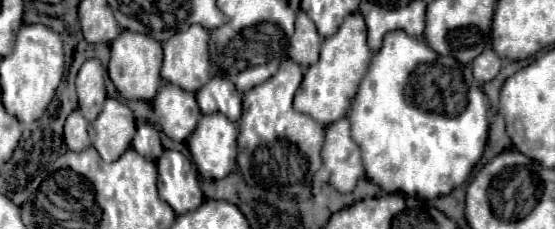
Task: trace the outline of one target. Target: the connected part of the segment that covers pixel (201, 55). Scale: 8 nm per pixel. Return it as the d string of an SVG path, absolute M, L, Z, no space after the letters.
M190 25L164 43L164 61L160 75L186 89L198 91L210 79L208 31L202 25Z

